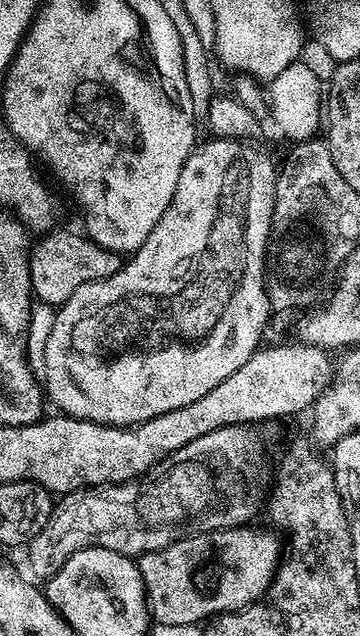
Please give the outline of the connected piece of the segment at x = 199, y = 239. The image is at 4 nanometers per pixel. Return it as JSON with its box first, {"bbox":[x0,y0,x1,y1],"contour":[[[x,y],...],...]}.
{"bbox":[43,138,278,428],"contour":[[[209,138],[205,145],[194,147],[179,176],[179,186],[173,195],[169,209],[163,214],[143,246],[132,253],[122,263],[121,268],[111,278],[87,282],[67,298],[65,304],[56,309],[57,317],[47,339],[43,382],[47,387],[50,401],[58,404],[60,411],[80,420],[90,420],[96,424],[110,424],[116,428],[131,428],[151,418],[159,418],[171,410],[191,406],[191,402],[211,394],[223,378],[231,378],[239,366],[251,358],[262,347],[261,335],[266,335],[269,323],[269,294],[267,291],[267,249],[273,227],[273,203],[276,202],[276,180],[278,169],[273,168],[273,160],[245,138]]]}

